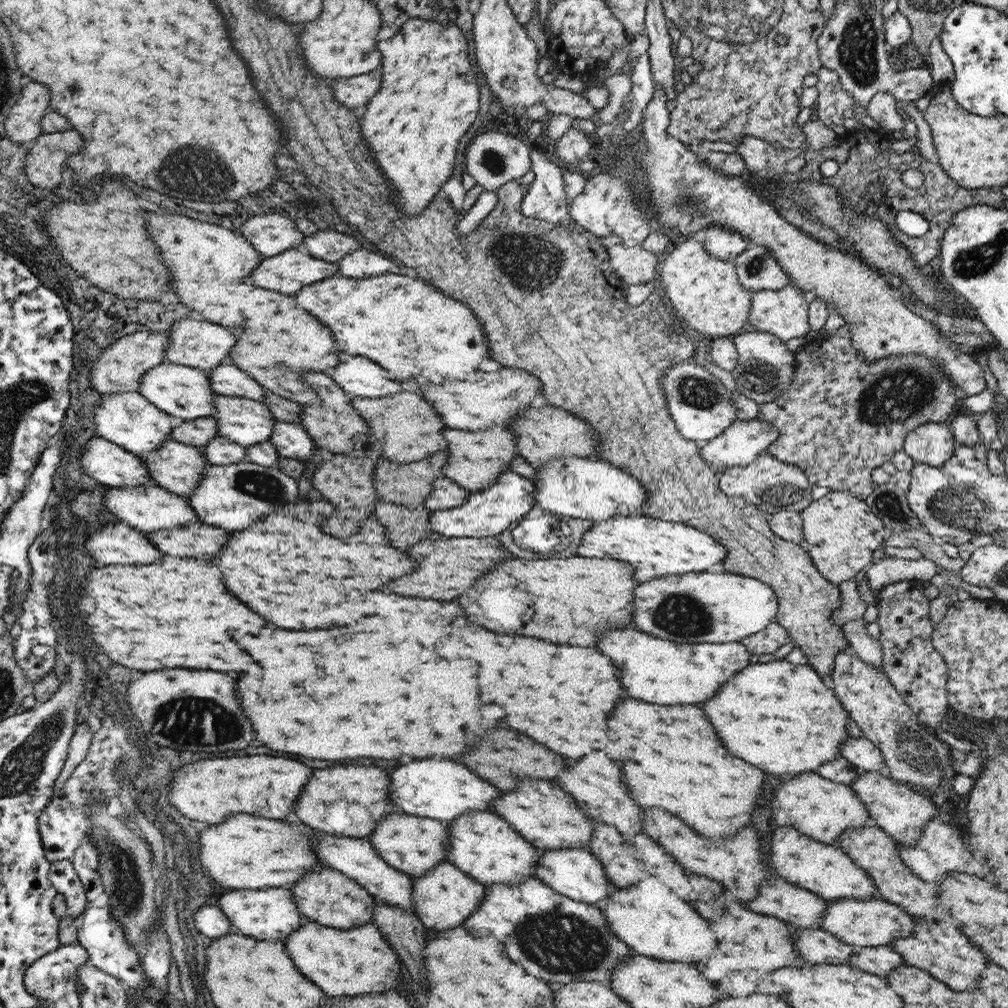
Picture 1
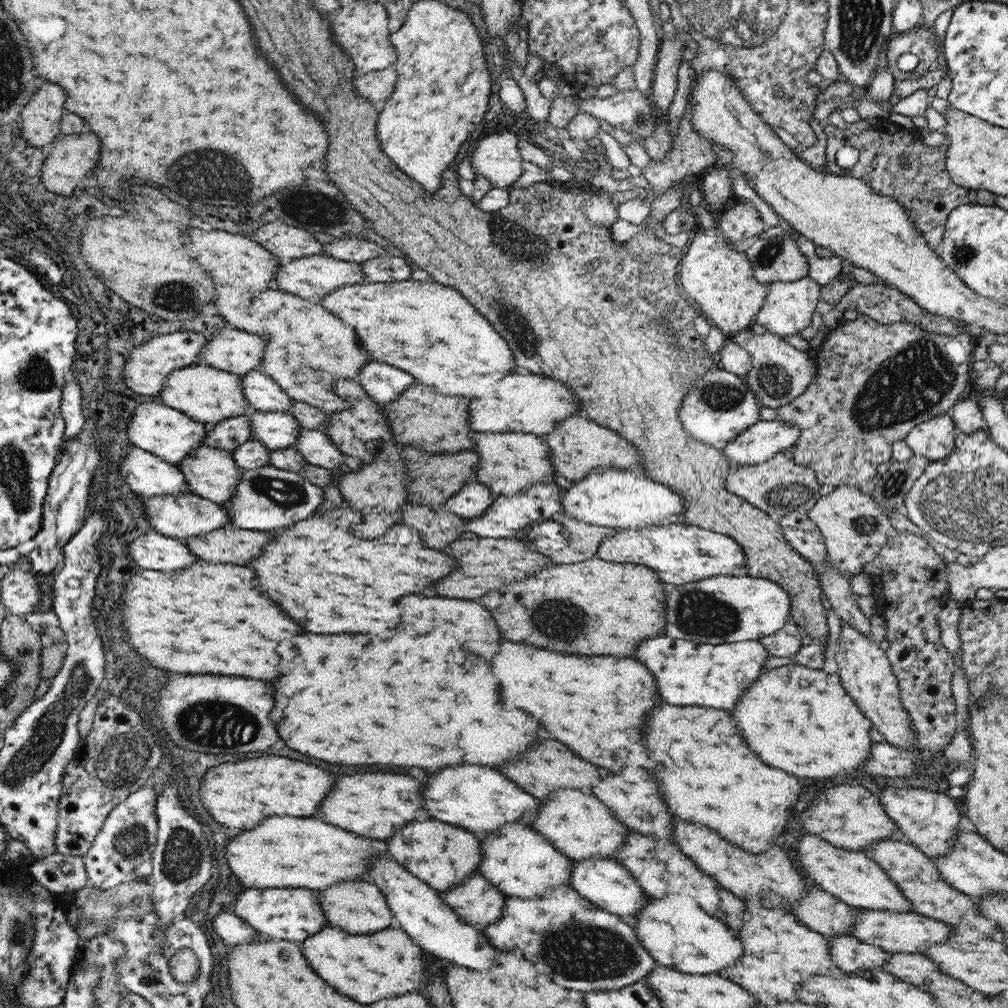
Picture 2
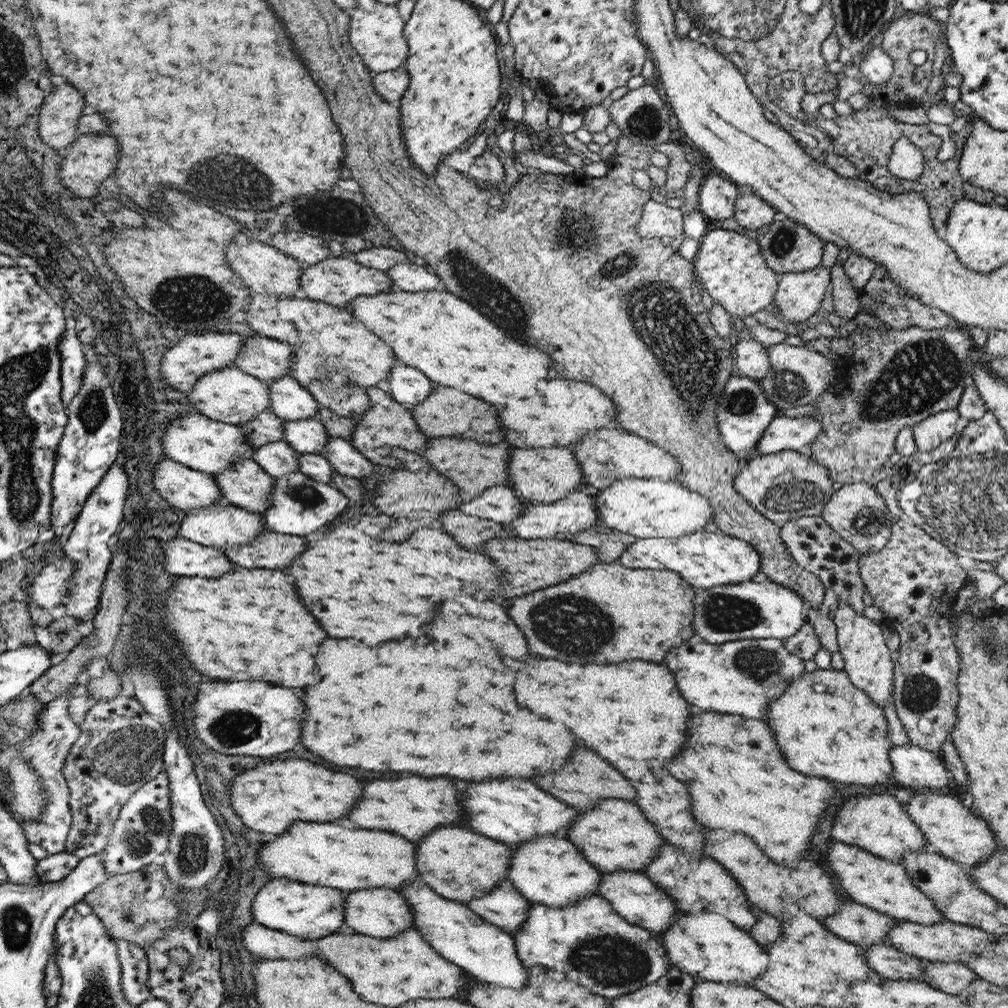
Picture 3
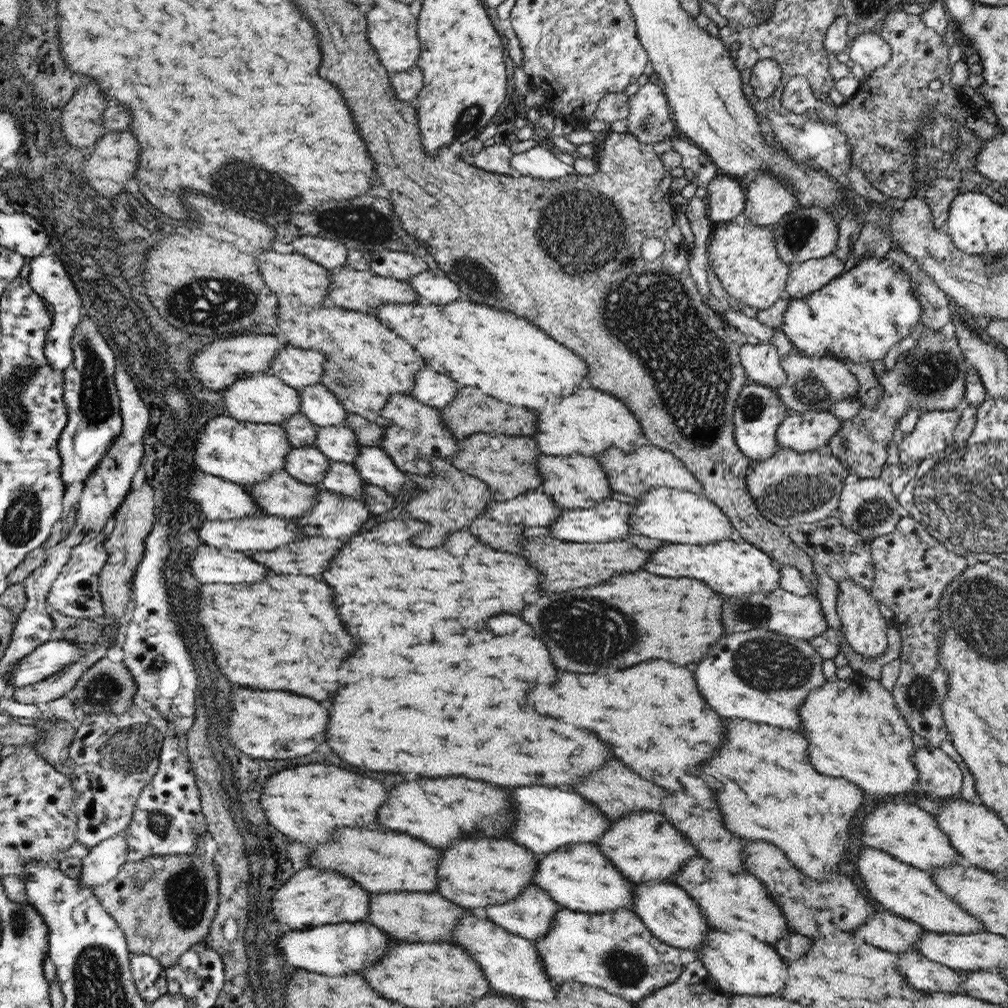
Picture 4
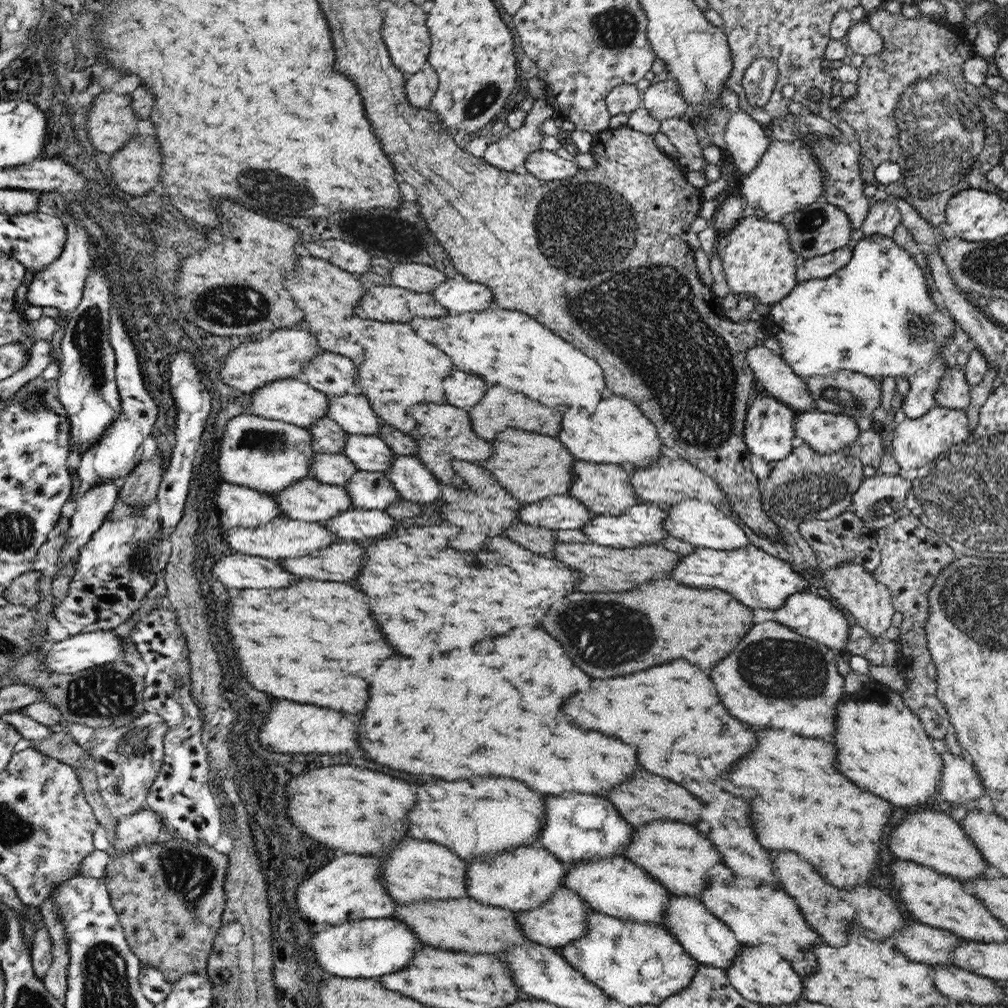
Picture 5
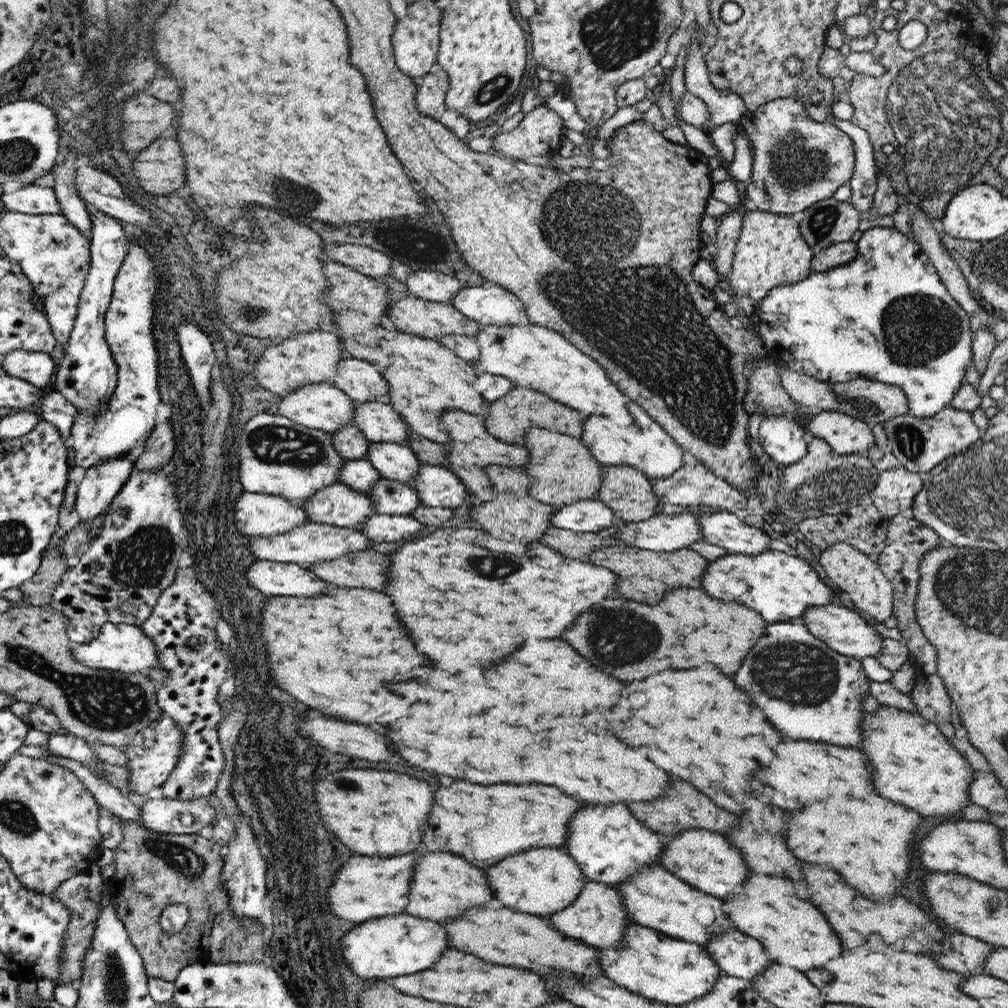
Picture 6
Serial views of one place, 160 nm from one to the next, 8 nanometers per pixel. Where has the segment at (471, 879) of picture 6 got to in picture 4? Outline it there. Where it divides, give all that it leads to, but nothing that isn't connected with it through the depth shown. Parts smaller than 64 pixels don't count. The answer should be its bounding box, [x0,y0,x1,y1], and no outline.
[310,828,442,896]

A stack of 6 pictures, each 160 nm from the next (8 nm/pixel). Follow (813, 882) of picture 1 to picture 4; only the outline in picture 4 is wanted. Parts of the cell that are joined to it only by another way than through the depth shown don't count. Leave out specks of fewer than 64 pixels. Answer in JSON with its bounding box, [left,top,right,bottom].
[855,847,984,935]

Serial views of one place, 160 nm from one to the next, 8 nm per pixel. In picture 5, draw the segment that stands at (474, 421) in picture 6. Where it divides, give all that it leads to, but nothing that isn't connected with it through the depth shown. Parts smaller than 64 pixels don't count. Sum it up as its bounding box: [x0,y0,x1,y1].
[408,403,494,491]

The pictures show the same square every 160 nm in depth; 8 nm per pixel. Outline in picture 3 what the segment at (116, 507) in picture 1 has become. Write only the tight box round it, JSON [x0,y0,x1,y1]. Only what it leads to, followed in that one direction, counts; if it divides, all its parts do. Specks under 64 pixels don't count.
[177,503,266,549]

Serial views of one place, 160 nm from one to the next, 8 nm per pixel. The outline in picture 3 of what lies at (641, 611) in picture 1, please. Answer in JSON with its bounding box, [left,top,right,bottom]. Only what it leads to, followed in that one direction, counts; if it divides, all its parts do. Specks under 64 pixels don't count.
[693,580,806,644]

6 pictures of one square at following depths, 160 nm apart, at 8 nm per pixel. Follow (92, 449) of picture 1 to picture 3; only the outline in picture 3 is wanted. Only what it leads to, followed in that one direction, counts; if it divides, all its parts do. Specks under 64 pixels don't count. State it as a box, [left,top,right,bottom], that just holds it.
[154,458,225,510]

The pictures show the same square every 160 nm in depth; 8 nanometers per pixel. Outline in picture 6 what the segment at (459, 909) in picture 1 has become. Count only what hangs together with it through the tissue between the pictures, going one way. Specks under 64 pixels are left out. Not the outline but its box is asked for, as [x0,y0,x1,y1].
[547,881,633,950]

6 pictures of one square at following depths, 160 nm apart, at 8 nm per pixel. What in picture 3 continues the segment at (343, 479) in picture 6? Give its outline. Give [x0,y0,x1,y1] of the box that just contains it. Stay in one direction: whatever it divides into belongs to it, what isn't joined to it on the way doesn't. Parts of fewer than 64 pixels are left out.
[252,441,299,477]

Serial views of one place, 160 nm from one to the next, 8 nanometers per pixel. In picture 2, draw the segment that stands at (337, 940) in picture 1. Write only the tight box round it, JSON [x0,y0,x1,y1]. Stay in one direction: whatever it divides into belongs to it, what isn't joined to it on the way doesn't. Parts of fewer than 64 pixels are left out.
[302,925,428,1004]

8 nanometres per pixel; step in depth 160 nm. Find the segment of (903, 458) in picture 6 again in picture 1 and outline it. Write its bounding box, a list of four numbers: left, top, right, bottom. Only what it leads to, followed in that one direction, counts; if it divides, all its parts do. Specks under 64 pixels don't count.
[903,423,956,467]

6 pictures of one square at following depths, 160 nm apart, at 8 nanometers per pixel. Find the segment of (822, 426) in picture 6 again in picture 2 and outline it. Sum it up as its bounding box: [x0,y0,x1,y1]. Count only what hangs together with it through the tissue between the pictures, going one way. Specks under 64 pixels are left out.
[722,420,801,464]

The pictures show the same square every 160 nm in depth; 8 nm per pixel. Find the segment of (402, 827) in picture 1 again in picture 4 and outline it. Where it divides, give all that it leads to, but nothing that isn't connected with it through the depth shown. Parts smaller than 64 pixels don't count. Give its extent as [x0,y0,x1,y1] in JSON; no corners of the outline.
[433,838,539,912]

